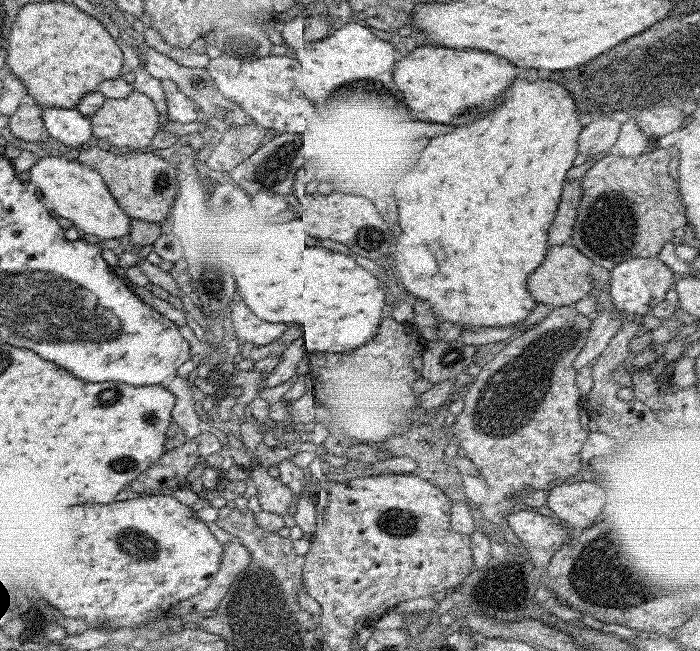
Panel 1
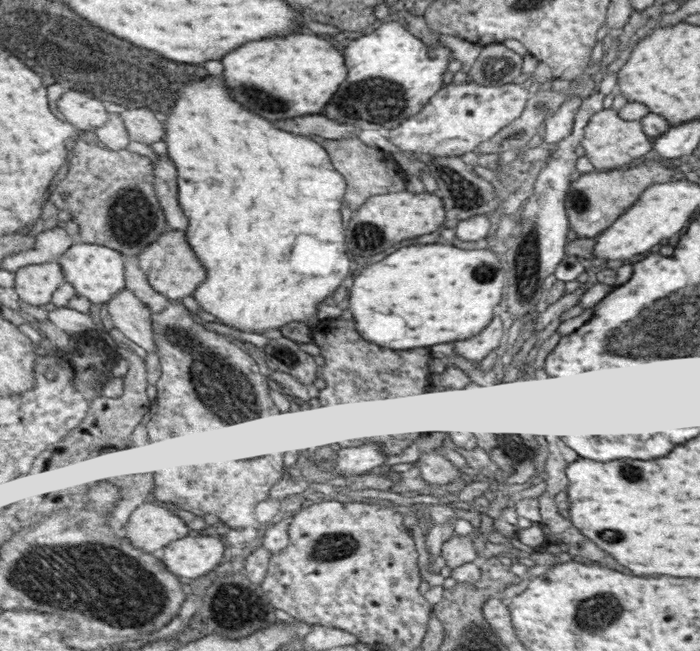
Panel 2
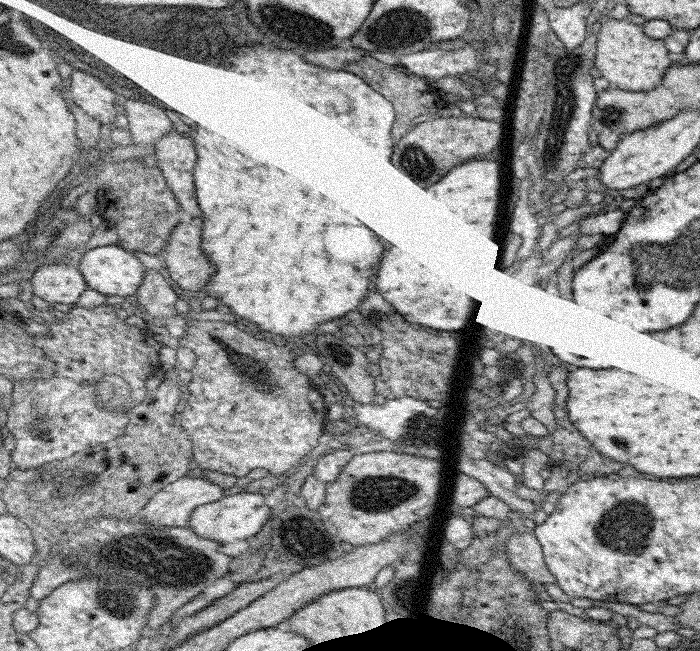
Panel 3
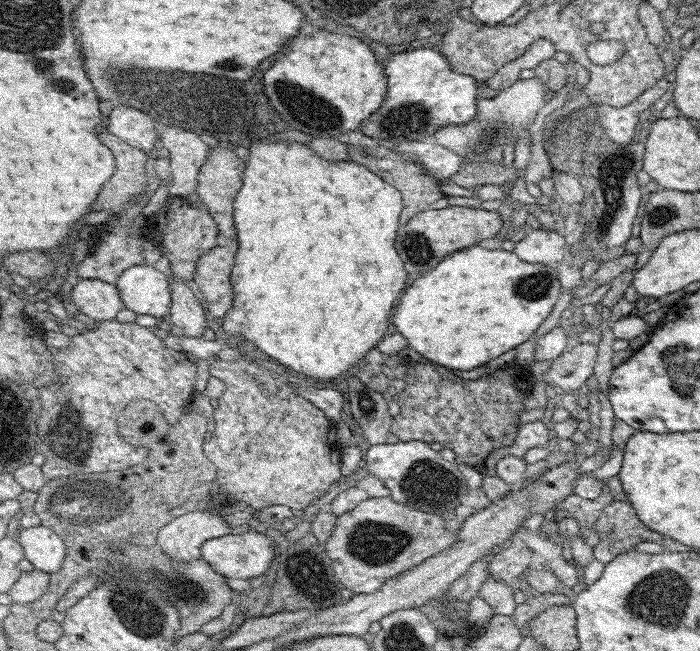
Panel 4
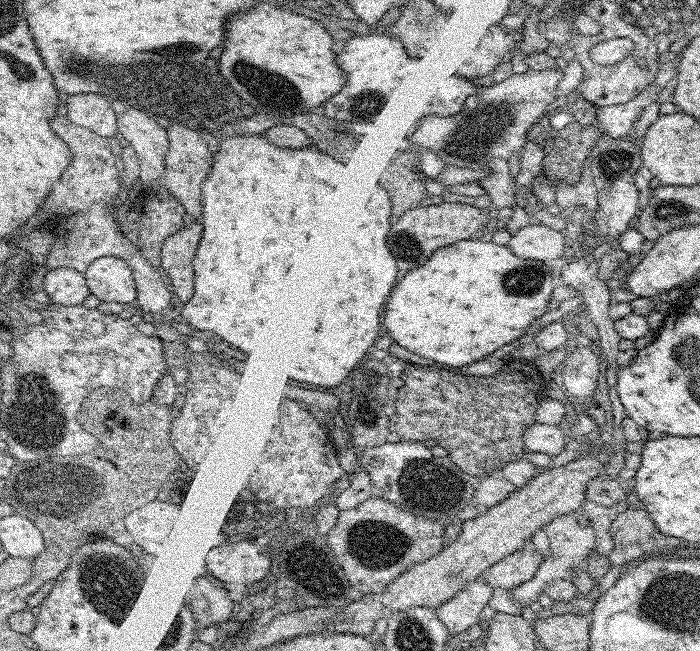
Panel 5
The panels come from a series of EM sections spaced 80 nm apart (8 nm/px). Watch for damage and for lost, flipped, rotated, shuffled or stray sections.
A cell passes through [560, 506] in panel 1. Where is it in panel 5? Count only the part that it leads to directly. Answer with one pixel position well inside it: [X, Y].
[152, 527]

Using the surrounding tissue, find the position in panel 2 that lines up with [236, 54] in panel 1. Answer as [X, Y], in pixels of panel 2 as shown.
[503, 77]

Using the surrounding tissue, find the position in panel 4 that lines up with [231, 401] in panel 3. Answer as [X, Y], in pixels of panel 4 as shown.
[254, 433]

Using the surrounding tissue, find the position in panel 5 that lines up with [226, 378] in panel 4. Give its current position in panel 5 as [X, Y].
[190, 362]

